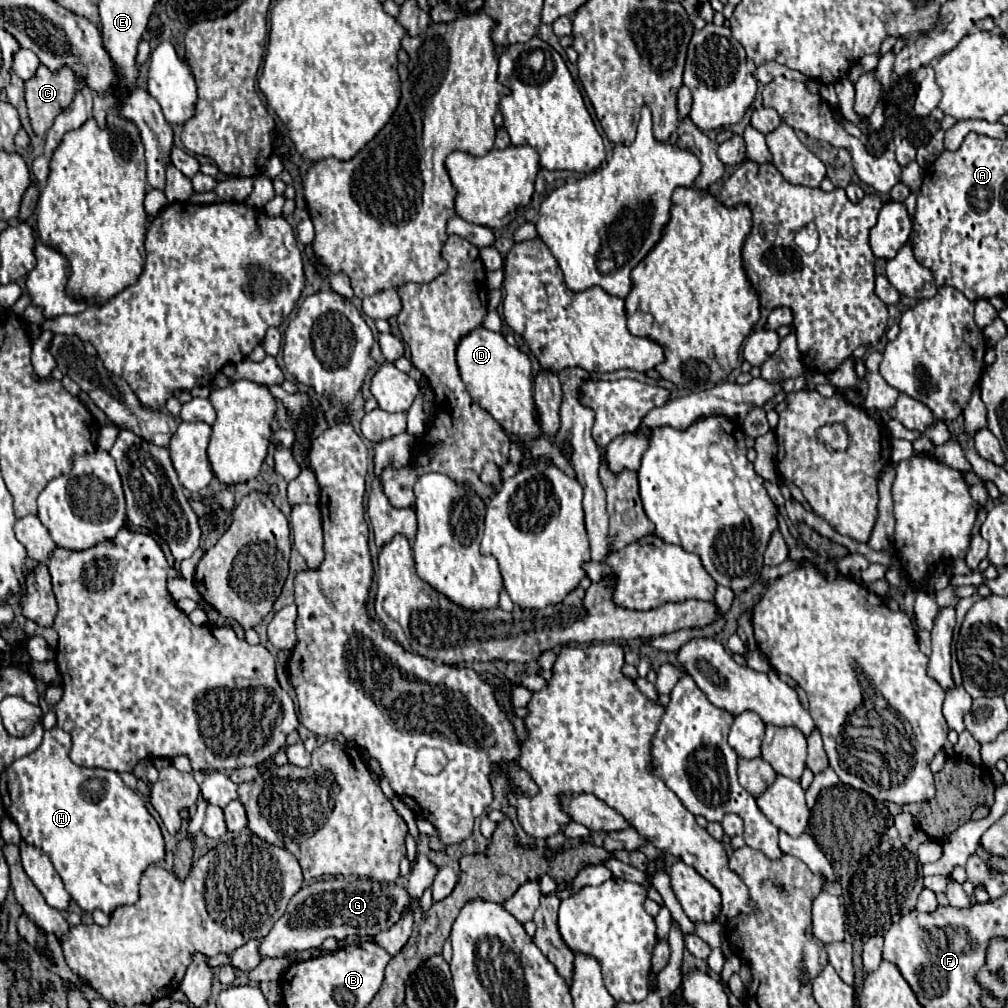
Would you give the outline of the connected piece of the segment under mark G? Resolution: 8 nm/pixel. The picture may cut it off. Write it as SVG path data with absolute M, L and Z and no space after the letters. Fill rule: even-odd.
M330 879L302 887L280 921L272 927L268 937L260 943L262 957L284 957L286 953L298 953L312 947L320 947L324 939L336 937L338 941L350 937L374 937L390 929L408 911L420 911L420 899L410 897L408 889L396 883L378 883L374 879Z

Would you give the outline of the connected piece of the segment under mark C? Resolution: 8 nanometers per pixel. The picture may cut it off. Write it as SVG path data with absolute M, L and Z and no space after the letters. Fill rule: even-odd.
M38 67L34 77L26 81L26 105L28 117L34 133L44 137L52 127L56 115L72 103L72 97L78 89L82 89L80 81L68 73L68 69L60 69L60 73L52 73Z

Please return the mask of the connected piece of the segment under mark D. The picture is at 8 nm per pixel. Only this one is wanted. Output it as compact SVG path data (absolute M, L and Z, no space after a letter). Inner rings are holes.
M476 327L464 335L456 349L456 361L462 381L472 395L486 409L506 433L516 433L522 439L540 435L536 425L536 405L532 401L532 379L530 379L530 359L520 349L510 347L500 333Z

